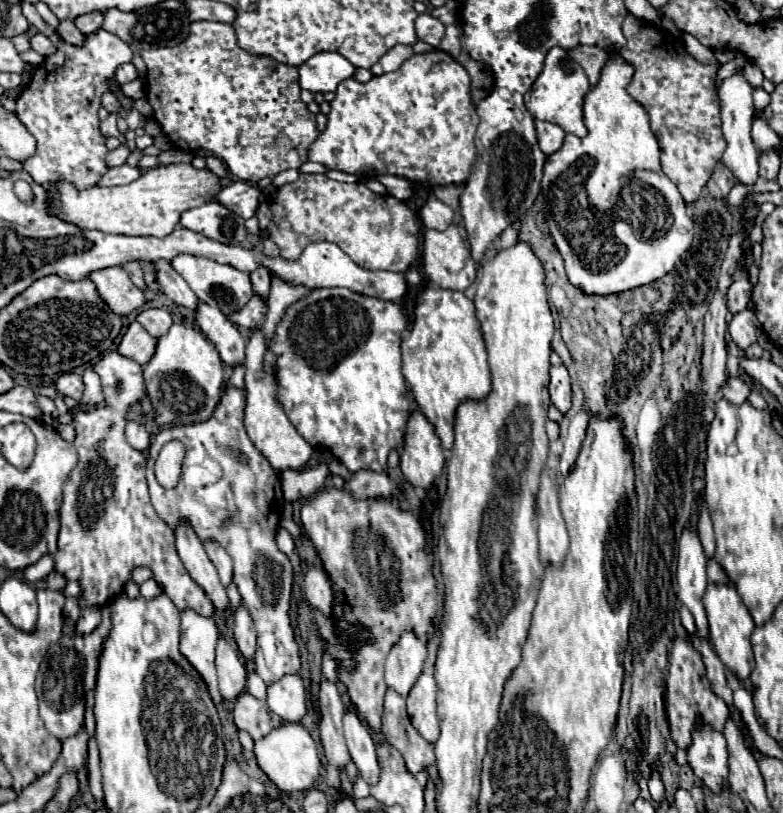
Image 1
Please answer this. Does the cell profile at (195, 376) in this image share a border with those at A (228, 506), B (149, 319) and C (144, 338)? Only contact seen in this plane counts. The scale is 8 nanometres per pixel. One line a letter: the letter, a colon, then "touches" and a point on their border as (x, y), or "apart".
A: touches (200, 421)
B: touches (166, 333)
C: touches (153, 354)

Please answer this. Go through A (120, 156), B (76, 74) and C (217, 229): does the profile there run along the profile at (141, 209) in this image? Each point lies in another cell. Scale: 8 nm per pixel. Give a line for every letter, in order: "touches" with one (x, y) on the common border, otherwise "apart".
A: apart
B: touches (72, 184)
C: touches (194, 207)

